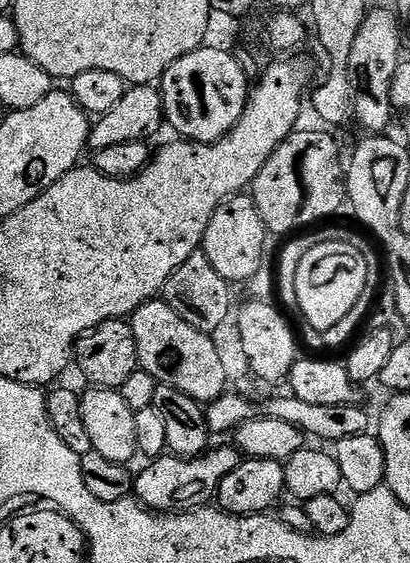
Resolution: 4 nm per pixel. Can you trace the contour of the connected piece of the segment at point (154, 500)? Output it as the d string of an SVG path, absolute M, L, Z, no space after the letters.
M229 445L222 449L210 448L198 457L162 455L150 460L146 464L149 466L141 474L138 472L134 476L132 496L146 509L158 513L176 513L208 506L216 498L221 480L231 475L231 471L235 471L235 467L242 463L241 450Z

